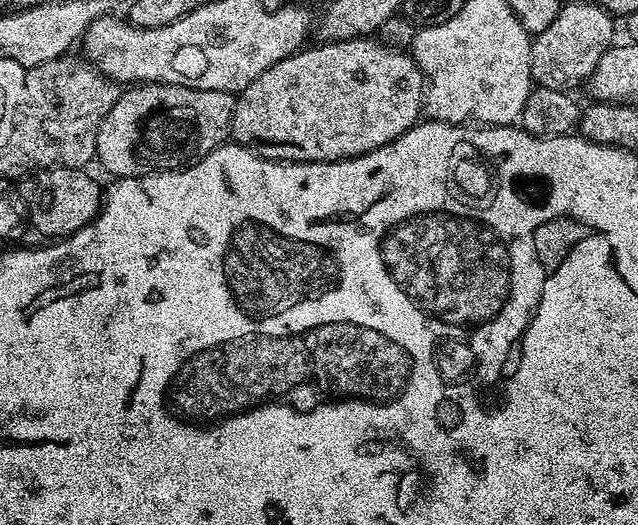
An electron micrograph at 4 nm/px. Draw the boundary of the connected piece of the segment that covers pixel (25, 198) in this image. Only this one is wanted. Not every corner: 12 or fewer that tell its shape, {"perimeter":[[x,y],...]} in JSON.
{"perimeter":[[80,168],[20,181],[27,224],[64,238],[92,222],[103,188]]}

